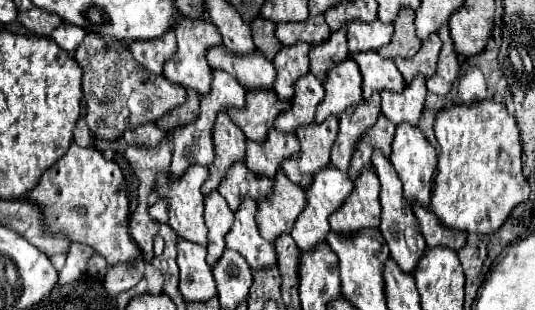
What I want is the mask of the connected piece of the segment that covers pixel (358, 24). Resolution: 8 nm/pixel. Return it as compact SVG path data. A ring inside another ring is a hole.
M352 19L348 23L350 53L378 49L380 45L386 45L392 37L392 31L394 31L394 25L382 23L380 19L374 19L374 23L362 23L360 19Z

